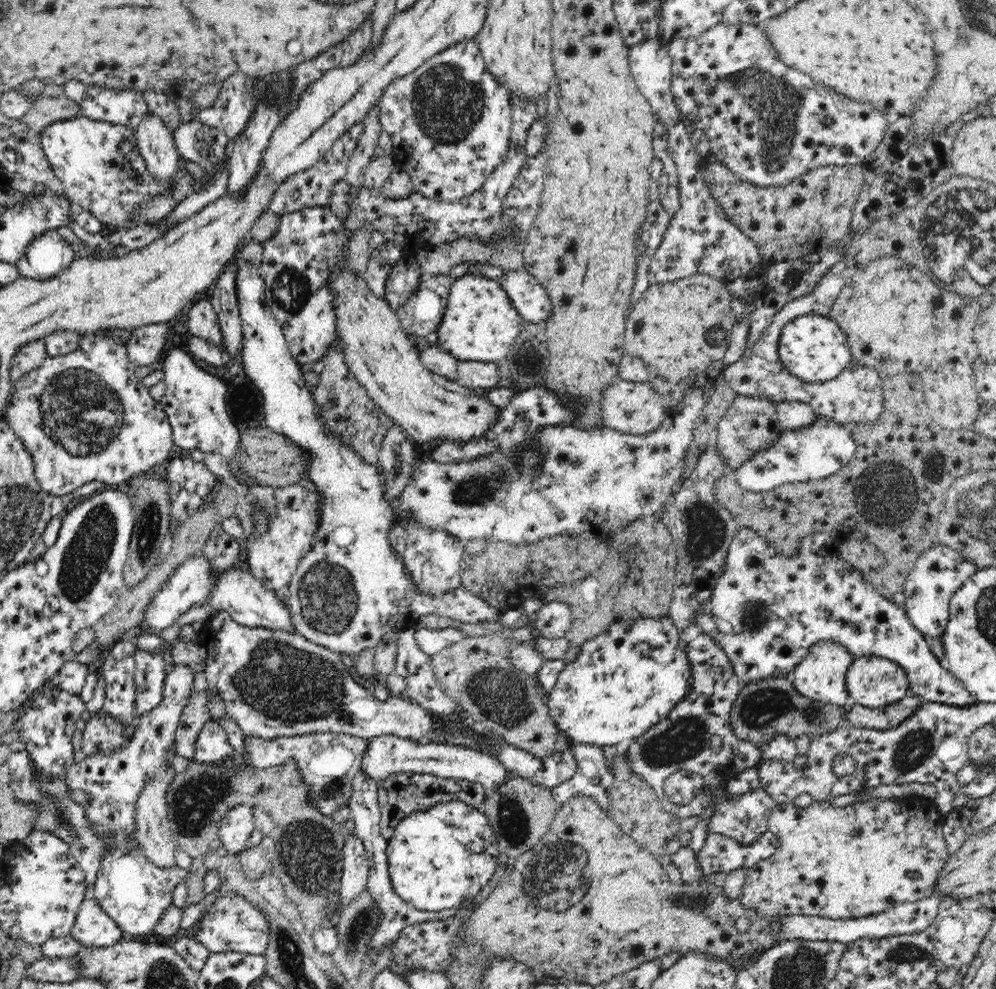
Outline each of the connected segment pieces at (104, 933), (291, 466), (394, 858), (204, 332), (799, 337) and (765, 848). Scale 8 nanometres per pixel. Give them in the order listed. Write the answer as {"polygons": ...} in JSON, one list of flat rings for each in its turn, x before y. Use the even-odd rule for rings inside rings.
{"polygons":[[[92,897,82,901,70,936,84,946,104,948,125,938,124,932]],[[268,427,256,428,250,434,240,432,238,454,234,459,236,459,238,471,248,475,254,483,271,487,285,488,306,478,306,468,308,468,308,455,302,454,302,449,298,449,298,445,294,445,290,439]],[[453,800,434,805,424,812,412,812,403,818,387,841,387,859,390,880,395,893,414,908,438,912,454,908,472,900,482,886,486,886,497,869,498,843,488,817,465,800]],[[208,295,197,297,188,309,192,311,192,314,188,314,190,334,210,340,222,350,222,331]],[[804,315,788,321,782,328,778,351,780,362,786,371,804,383,832,380,853,360,844,331,828,316]],[[764,832,756,842,748,845,722,834,708,834,697,854,697,863,704,874,732,872,746,866,748,869,759,860,770,858,779,847,779,839,772,832]]]}

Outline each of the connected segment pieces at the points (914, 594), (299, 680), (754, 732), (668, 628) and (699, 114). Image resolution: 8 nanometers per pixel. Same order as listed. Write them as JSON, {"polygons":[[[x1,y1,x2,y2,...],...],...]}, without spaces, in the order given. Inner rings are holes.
{"polygons":[[[936,546,920,554,914,568,905,579,905,604,903,606,910,622,930,641,940,639,949,618,949,602,956,592,979,567,960,551,948,546]],[[220,611,209,618,202,628,203,632,200,634,199,638,196,641,184,641,182,638,178,638,173,640,171,644,167,644,166,641,160,639,159,635,152,635,150,633,144,633,143,635,139,635,136,640,136,647,138,649,142,649,148,651,150,653,160,653,164,654,168,660,168,664,170,668,174,666,182,666,186,665,192,669,194,673,194,678,192,678,193,688,190,692,190,699,188,705,183,708,183,712,181,718,179,720,179,726,177,727,177,732,175,736,175,740,172,746,172,751,174,751,174,755,180,756,182,758,186,758,189,761,194,760,194,756,196,753,196,738,200,735,204,724,208,722,210,719,210,698,212,696,219,696,221,700,224,702,226,707,226,711,228,712,228,717,231,717,237,724,238,727,242,730,242,733,245,737,258,737,259,739,275,739,278,737,294,737,304,734,311,733,338,733,338,734,348,734,349,736,362,737,363,739,370,739,383,735,393,735,400,738,412,739,413,741,425,741,428,743,445,743,445,744,462,744,472,748,472,738,469,736,460,735,458,731,455,731,455,728,450,728,450,730,439,730,437,726,435,726,435,722,433,722,433,718,431,715,425,710,425,708,420,707,418,704,413,704,408,700,399,696,392,696,389,701,381,702,380,700,375,699,374,696,370,696,368,694,368,690,359,686,354,679,352,679,352,675,349,672,348,662,344,659,344,657,340,656,338,653,335,653,333,650,329,648,320,646,318,644,314,644,309,640,306,640,302,635,290,630,287,632,275,632,270,629,265,629,262,627,247,627,244,625,239,625,237,622,234,622,234,619,228,614,226,611]],[[787,674,743,684,732,708,730,723,736,737,753,743,761,750,766,743,778,736,794,739,802,736,814,738,850,726,846,714,847,706,835,706,802,697,794,687,791,675]],[[668,615,612,623,603,633,580,645,578,658,562,669,558,684,547,692,547,706,557,729,565,733,570,742,601,748,614,746,622,740,632,741,646,733,666,719,672,708,688,695,692,667,684,653,684,646]],[[720,23,697,37,676,39,668,44,668,49,672,59,671,91,691,143,707,163,722,163,750,184,784,186,814,168,864,164,886,134,889,125,886,113,868,102,852,100,784,64,776,57,761,25],[768,154,778,154,780,160,770,162]]]}

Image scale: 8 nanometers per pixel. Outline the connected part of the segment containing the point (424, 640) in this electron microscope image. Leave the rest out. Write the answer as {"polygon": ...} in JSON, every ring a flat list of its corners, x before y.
{"polygon":[[424,626,414,628,414,638,418,646,430,656,460,642,465,636,463,631,450,626,444,627,444,629,431,629]]}

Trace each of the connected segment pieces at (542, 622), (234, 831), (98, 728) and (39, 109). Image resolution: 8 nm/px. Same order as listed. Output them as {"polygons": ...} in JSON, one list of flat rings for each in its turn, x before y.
{"polygons":[[[551,601,544,604,537,612,535,626,539,636,546,639,565,638,570,628,570,608,562,601]],[[236,805,224,815,219,839,228,853,238,855,246,849,246,843,256,830,252,812,253,806]],[[93,714,91,720,86,722,81,749,87,756,95,753,108,753,118,749,120,744,124,744,128,738,131,736,125,734,122,724,115,724,110,716,99,718]],[[63,94,56,97,41,95,32,108,21,118,26,127,40,134,52,122,81,116,81,105]]]}

